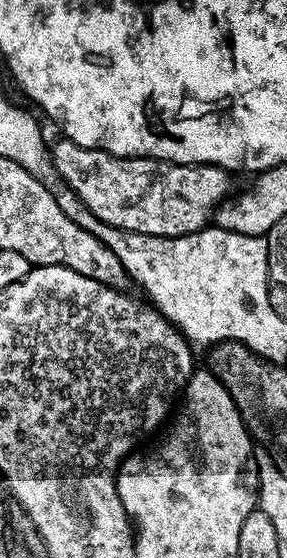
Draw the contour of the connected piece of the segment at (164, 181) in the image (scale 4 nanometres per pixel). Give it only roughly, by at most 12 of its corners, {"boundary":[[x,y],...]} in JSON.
{"boundary":[[68,140],[52,169],[115,228],[199,232],[230,171]]}

